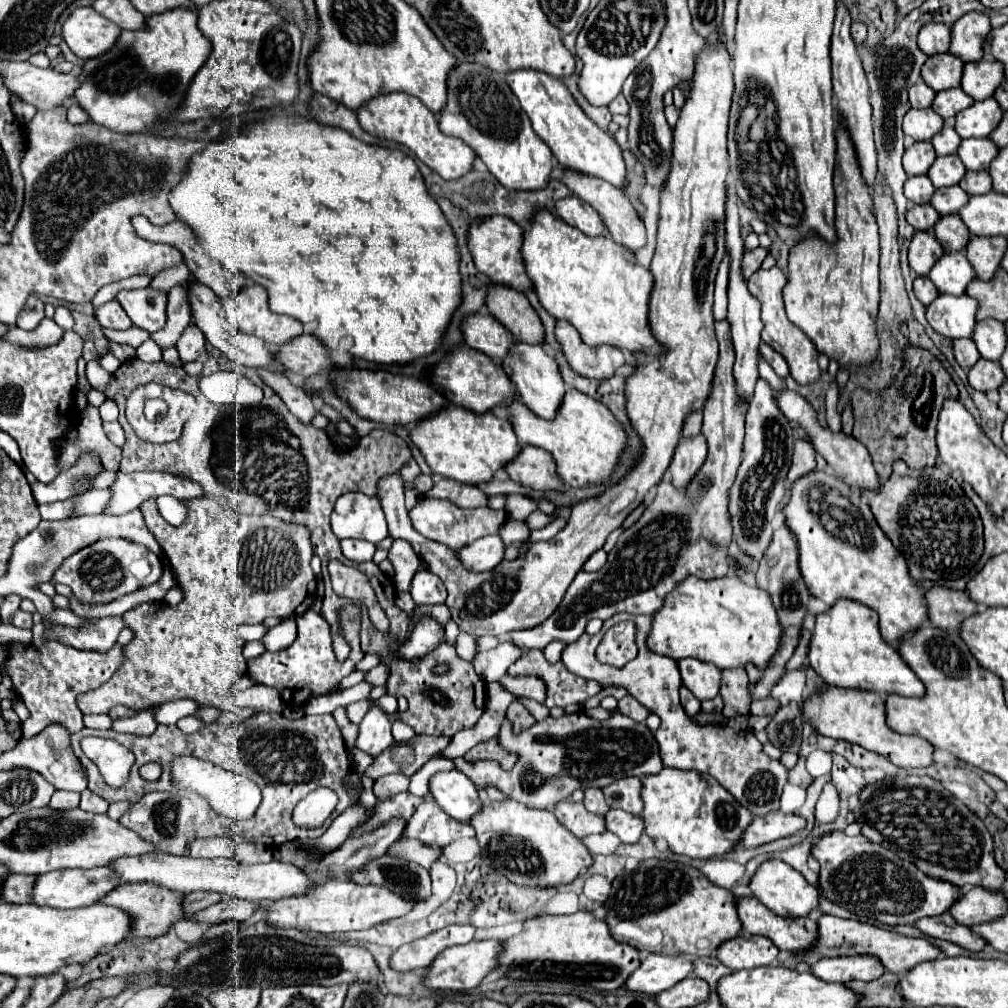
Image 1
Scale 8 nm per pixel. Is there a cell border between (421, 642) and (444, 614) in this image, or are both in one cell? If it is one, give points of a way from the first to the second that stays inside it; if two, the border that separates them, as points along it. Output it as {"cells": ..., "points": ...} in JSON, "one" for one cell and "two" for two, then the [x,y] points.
{"cells":"two","points":[[415,622],[418,622],[421,616],[424,616],[425,614],[430,614],[431,616],[433,616],[433,618],[436,618],[443,626],[445,626]]}

